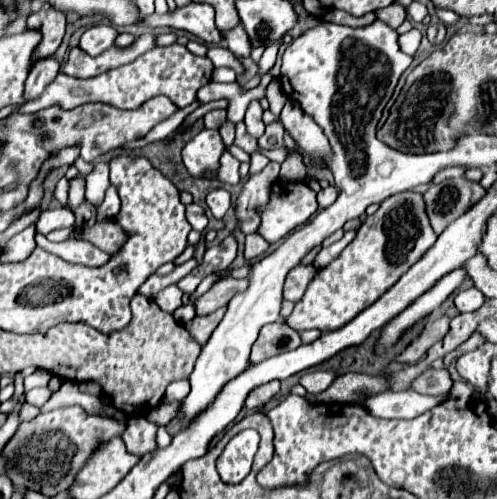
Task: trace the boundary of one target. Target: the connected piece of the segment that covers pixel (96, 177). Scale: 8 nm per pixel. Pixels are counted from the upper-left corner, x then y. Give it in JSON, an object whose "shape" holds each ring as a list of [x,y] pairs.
{"shape":[[[97,163],[94,170],[86,177],[86,199],[98,207],[102,203],[110,184],[109,164]]]}

